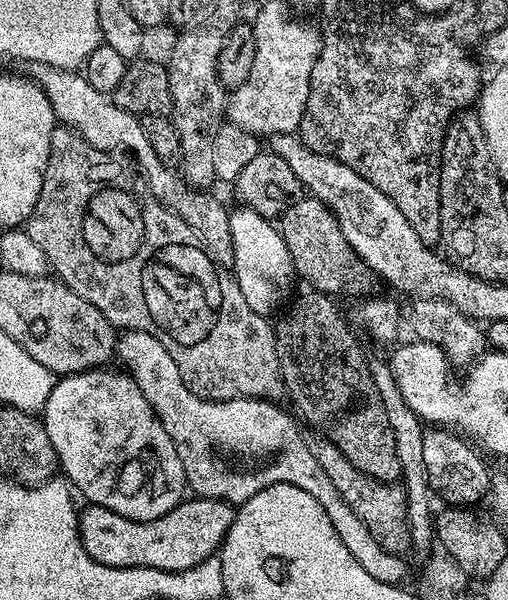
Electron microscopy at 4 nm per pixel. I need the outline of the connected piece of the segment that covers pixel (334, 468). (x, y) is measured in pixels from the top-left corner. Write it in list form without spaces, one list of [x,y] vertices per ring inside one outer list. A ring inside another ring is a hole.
[[[327,442],[323,449],[318,449],[319,464],[329,474],[329,482],[337,486],[337,494],[345,498],[349,510],[357,514],[361,522],[377,538],[379,545],[385,552],[403,554],[411,548],[411,539],[408,536],[407,523],[407,492],[399,482],[383,483],[367,473],[363,473],[341,452],[337,445]]]

